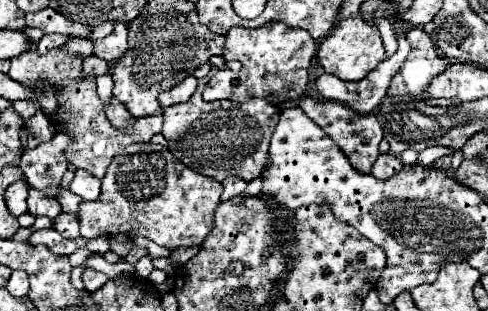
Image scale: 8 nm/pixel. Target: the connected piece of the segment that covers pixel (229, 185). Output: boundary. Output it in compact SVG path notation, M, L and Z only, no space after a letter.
M229 177L227 181L223 181L223 187L225 187L225 191L223 191L223 195L221 195L221 201L229 201L231 197L241 195L241 193L245 191L247 181L243 181L241 177Z

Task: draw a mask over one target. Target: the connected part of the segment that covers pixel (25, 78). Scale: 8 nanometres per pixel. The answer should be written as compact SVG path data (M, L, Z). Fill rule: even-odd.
M31 49L11 59L11 71L9 71L9 75L21 85L35 85L35 81L47 81L47 85L59 85L59 125L63 125L63 129L67 129L67 133L75 137L75 141L71 141L71 147L67 147L67 163L75 165L77 169L89 171L91 175L101 179L119 149L127 147L129 143L149 141L155 133L161 133L163 109L157 109L157 113L151 117L137 119L135 129L131 129L131 133L111 129L111 123L107 121L103 105L97 95L95 79L87 77L87 81L83 81L79 73L83 73L83 63L75 57L65 55L61 49L51 49L45 55L37 55L37 51Z

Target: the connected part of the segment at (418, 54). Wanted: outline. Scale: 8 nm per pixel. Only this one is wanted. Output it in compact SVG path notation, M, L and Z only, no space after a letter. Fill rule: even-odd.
M411 29L407 33L407 41L411 43L411 51L403 61L399 73L391 79L389 95L423 95L431 79L435 79L441 71L449 67L449 61L437 55L435 39L427 35L423 29Z

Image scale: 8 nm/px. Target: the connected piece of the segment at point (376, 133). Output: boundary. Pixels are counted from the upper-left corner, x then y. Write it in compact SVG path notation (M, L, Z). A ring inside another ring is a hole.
M303 95L299 101L279 103L279 109L287 109L287 107L301 107L303 113L309 119L313 119L339 145L339 149L351 161L353 169L357 169L359 173L371 173L371 165L379 157L379 143L383 139L383 129L373 115L361 115L361 113L355 113L353 109L347 109L347 105L343 105L343 103L319 101L319 99L313 99L309 95Z

